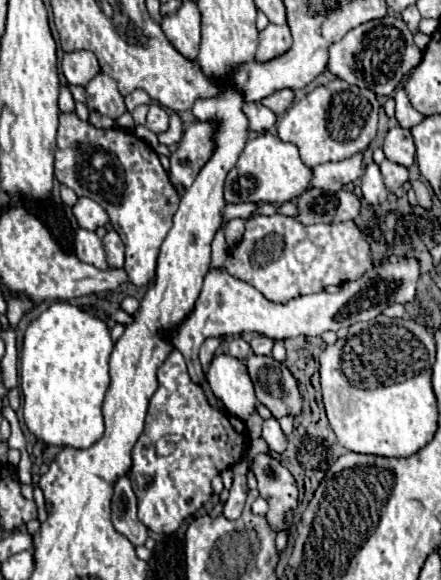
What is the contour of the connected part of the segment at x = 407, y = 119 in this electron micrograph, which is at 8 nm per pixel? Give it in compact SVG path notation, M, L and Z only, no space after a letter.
M414 69L406 73L400 81L400 86L394 90L394 100L396 100L396 120L400 122L402 128L412 128L412 126L416 126L418 122L424 120L424 114L420 114L420 112L416 112L416 110L412 108L412 104L410 104L410 100L408 100L408 96L402 87L405 80L413 71Z

